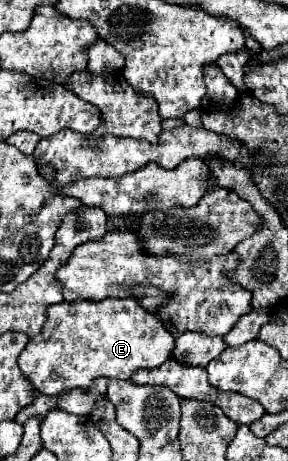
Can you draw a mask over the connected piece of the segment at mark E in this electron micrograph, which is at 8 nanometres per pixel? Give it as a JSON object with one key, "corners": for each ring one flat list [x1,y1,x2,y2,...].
{"corners":[[134,299,62,301,46,311,44,331,30,339,20,355,20,369,40,393,60,395,74,387,88,389,94,379,130,379,138,369,160,367,170,359,174,335,164,323,148,315]]}

